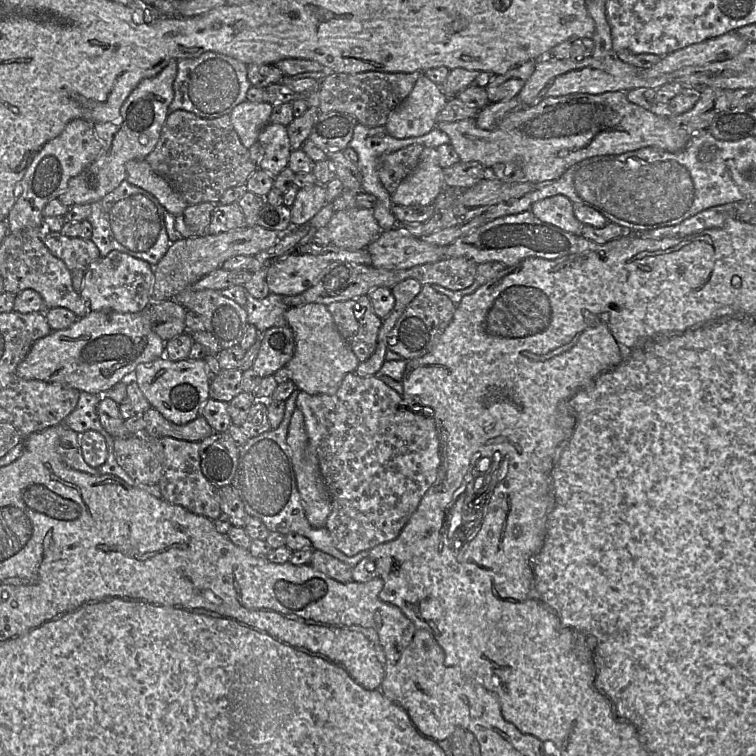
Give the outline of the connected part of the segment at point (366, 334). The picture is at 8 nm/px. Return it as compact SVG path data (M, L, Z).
M368 295L334 302L326 307L358 360L367 360L377 347L378 332L382 325L382 319L373 311Z

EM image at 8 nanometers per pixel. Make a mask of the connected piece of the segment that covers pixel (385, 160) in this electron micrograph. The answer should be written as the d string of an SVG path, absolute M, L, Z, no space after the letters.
M415 144L379 157L378 177L390 194L416 168L423 150L422 145Z

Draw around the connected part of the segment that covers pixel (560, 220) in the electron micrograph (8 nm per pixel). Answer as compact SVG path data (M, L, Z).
M564 195L540 200L531 206L530 212L544 223L577 236L581 235L584 224L575 217L574 204Z

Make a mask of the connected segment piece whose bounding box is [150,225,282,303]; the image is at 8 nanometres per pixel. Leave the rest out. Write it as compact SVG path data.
M254 225L216 235L205 234L194 238L183 238L170 244L165 255L153 268L154 280L150 303L173 299L177 293L190 288L193 283L221 267L224 261L233 256L254 256L269 249L281 239L281 234L278 231Z

